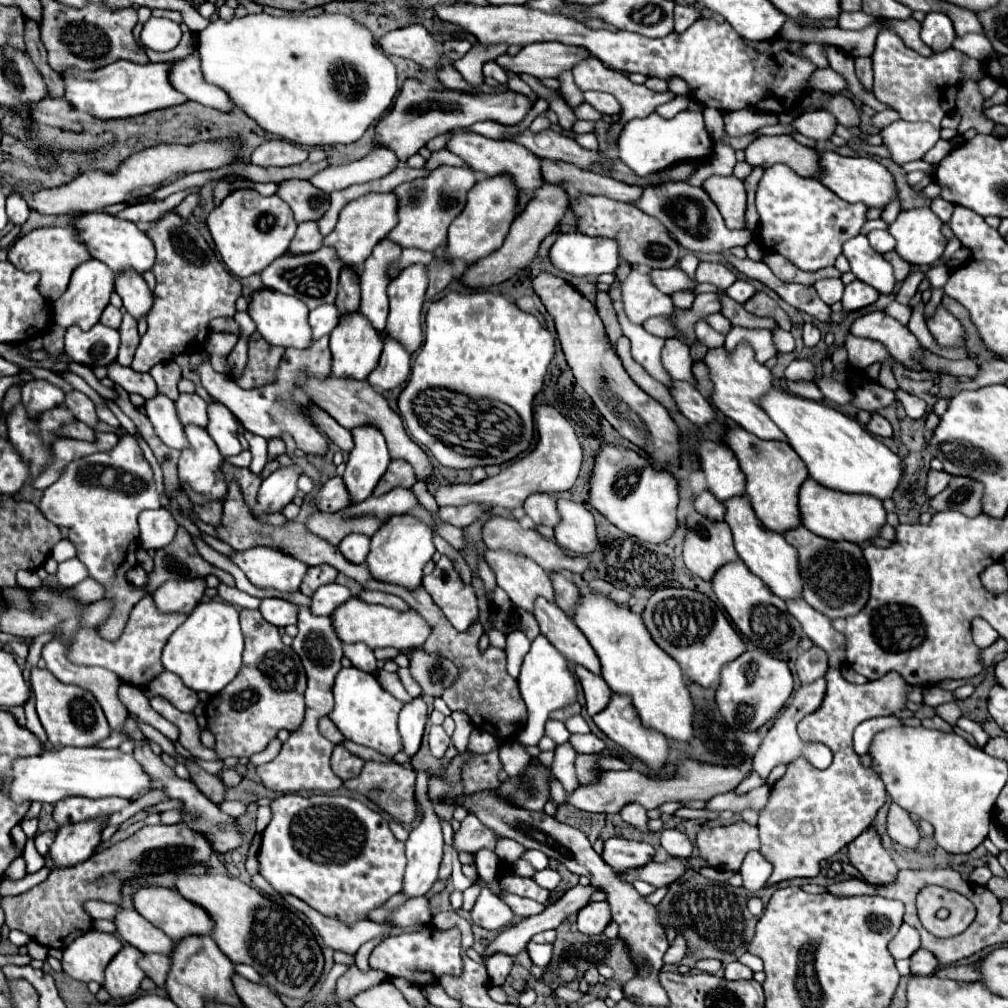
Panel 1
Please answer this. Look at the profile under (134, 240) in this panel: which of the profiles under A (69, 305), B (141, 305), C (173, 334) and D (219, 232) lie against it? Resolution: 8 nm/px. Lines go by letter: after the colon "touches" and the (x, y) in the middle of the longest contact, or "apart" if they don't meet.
A: touches (105, 264)
B: touches (130, 270)
C: touches (154, 247)
D: apart

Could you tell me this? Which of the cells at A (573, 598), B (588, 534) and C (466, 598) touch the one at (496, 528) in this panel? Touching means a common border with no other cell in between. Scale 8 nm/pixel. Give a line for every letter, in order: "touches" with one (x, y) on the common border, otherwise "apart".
A: touches (559, 572)
B: touches (566, 550)
C: apart

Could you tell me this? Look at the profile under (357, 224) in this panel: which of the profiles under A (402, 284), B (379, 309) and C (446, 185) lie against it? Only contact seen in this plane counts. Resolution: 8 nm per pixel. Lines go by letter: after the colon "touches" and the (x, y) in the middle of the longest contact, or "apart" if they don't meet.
A: apart
B: touches (373, 249)
C: touches (398, 213)

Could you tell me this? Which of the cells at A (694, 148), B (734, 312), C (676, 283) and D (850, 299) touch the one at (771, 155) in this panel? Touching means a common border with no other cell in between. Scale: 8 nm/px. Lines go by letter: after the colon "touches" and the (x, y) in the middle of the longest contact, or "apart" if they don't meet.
A: apart
B: apart
C: apart
D: apart

